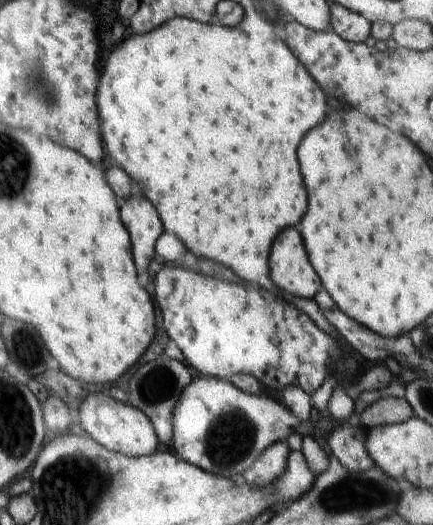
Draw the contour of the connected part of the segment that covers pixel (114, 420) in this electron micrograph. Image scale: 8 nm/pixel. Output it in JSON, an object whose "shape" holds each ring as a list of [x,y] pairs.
{"shape":[[[92,393],[80,405],[80,411],[75,413],[75,418],[90,439],[100,443],[102,447],[122,453],[126,457],[153,455],[160,447],[158,435],[148,419],[136,407],[129,403],[120,403],[116,399],[102,393]]]}

